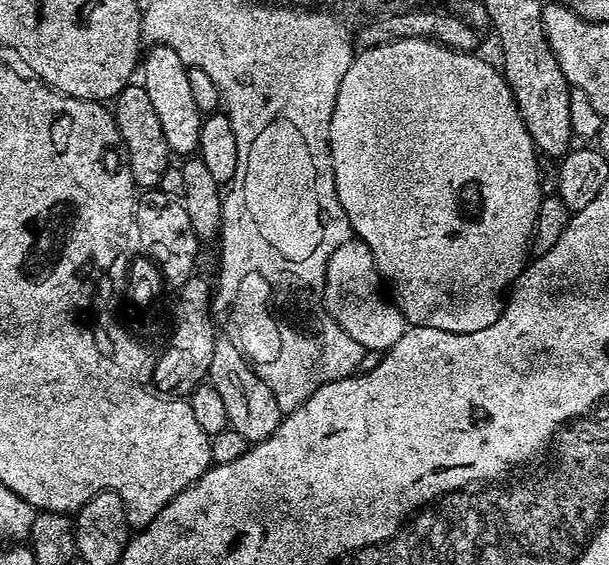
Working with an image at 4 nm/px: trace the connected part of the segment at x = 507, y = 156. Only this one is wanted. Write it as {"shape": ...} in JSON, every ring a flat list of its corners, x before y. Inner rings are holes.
{"shape":[[420,37,388,42,387,45,359,51,352,66,348,66,348,74,344,74,336,94,336,106,330,123,330,157,336,178,336,194,340,198,340,206,344,206,351,233,363,240,368,250,372,250,378,274,388,285,394,305,401,310,410,326,449,332,475,332,484,330,484,326,492,326,492,322,500,318,508,289,527,263,526,251,529,253,532,248,536,214,544,195,542,184,538,181,539,157,520,118,520,110,505,76,495,65,493,68,478,56,474,52,457,52,434,40]]}

